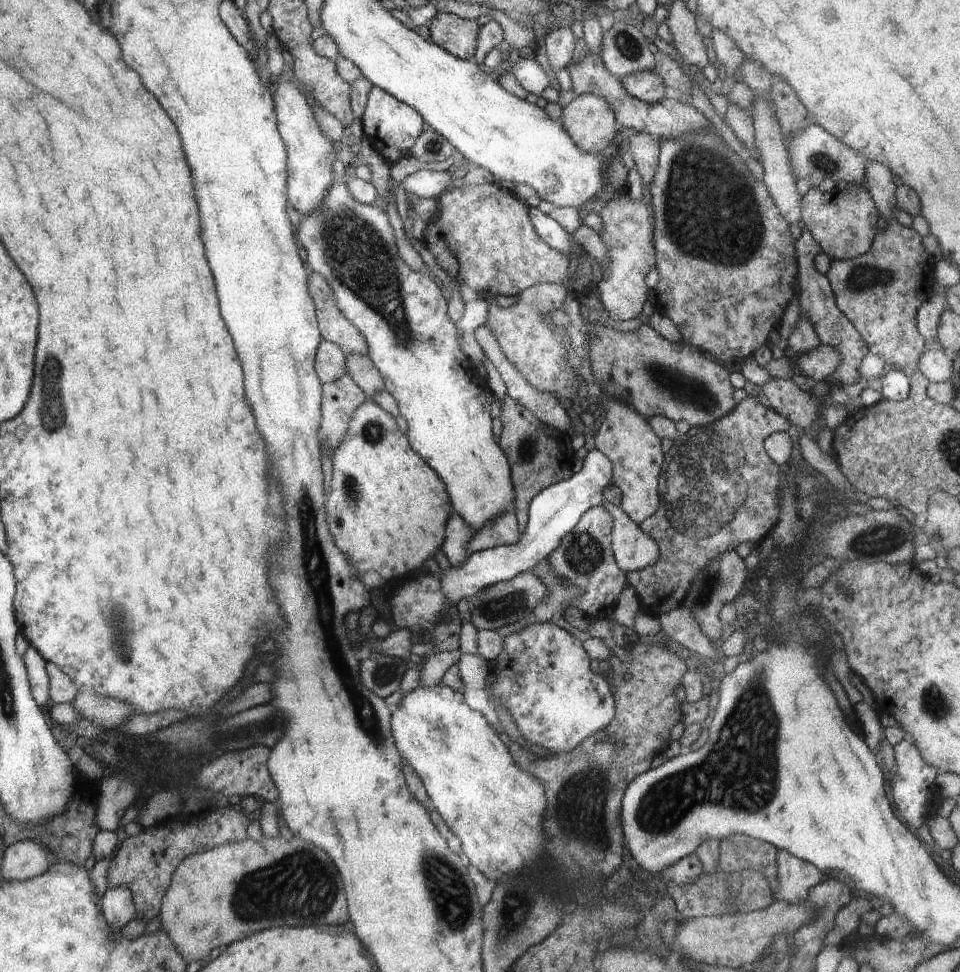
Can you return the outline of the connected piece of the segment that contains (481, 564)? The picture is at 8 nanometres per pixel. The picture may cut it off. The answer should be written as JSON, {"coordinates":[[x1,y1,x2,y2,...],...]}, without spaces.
{"coordinates":[[597,448,588,451,584,457,580,472,571,475,568,480,560,481,559,483,545,488,540,494,537,494,532,499,529,506,530,515,526,530,515,543,512,543,511,545,500,545,473,553,467,560,467,563,458,571,450,567,450,572,448,572,446,576,443,575,440,570,438,576,441,578,443,591,448,600,450,599,457,603,461,598,473,598,480,590,484,590,487,587,502,581,506,582,512,580,518,573,532,571,532,568,534,568,540,560,544,560,544,558,560,546,562,538,574,530,574,527,578,524,578,521,584,512,590,510,592,507,602,506,605,500,602,490,613,483,612,479,613,464,611,463,611,460]]}

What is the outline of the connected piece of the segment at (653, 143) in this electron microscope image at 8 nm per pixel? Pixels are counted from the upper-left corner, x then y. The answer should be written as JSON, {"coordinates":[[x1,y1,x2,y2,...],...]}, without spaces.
{"coordinates":[[639,133,632,137,630,142,626,142,626,147,632,158,642,182,645,186,653,183,653,178,657,169,659,155,659,140,652,135]]}

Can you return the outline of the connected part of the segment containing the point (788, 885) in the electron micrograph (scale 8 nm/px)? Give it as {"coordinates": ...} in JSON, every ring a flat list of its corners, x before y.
{"coordinates":[[784,849,777,852,778,884,776,901,801,903,809,898,809,890,826,877,819,868]]}

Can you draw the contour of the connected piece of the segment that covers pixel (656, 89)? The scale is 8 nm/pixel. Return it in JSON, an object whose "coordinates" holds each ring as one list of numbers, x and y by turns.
{"coordinates":[[652,69,635,72,619,78,629,95,648,104,658,104,670,96,658,72]]}

